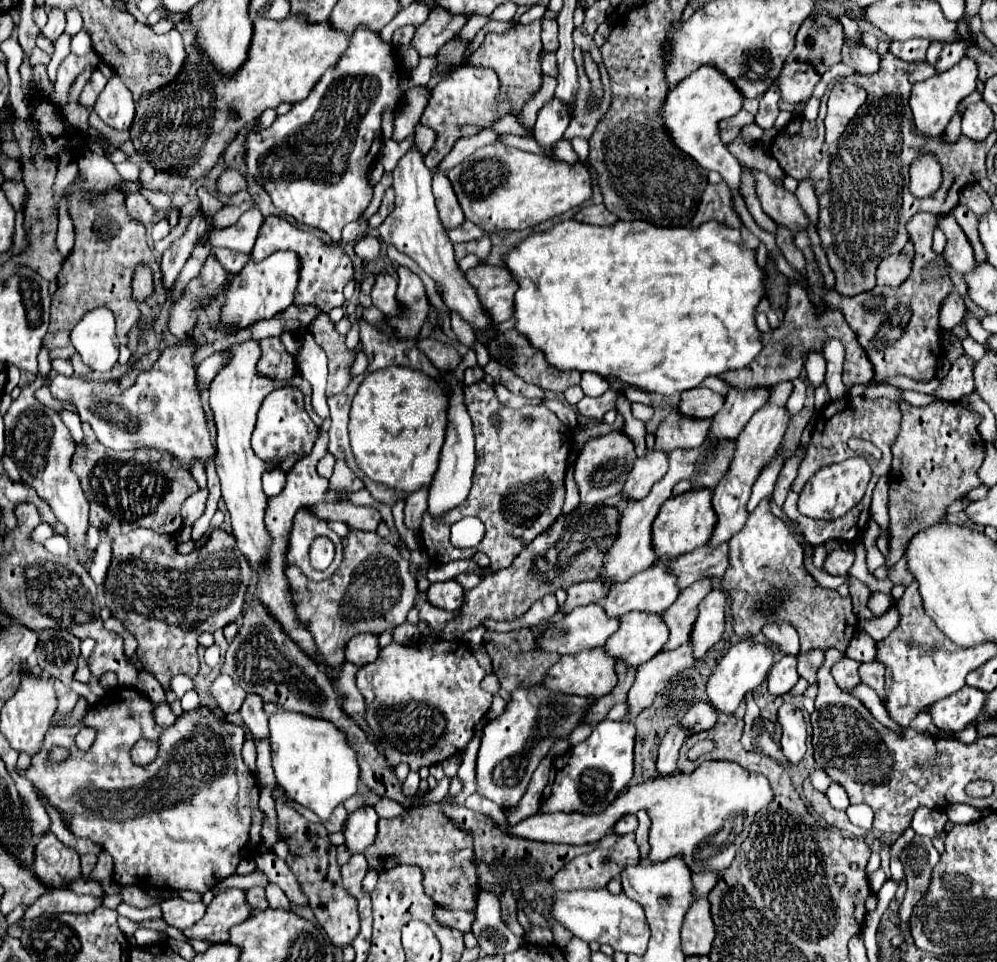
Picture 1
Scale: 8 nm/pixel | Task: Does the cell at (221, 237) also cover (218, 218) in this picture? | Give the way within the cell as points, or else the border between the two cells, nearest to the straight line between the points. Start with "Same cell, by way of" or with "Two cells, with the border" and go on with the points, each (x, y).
Two cells, with the border (212, 227), (228, 228), (233, 226), (245, 212), (253, 209)

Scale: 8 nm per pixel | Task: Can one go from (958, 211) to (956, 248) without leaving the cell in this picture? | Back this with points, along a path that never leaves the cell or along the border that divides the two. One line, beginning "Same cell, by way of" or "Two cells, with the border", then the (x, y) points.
Two cells, with the border (950, 213), (967, 235), (973, 247), (976, 261)

